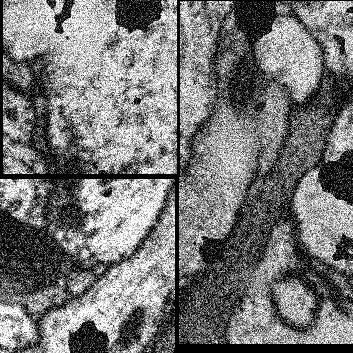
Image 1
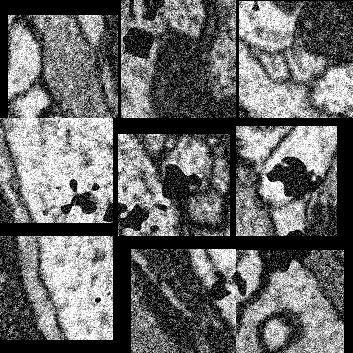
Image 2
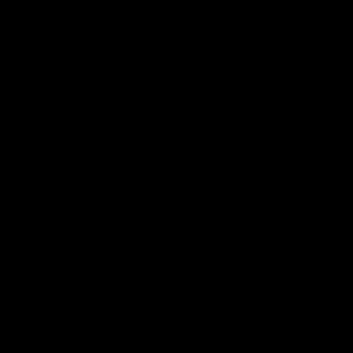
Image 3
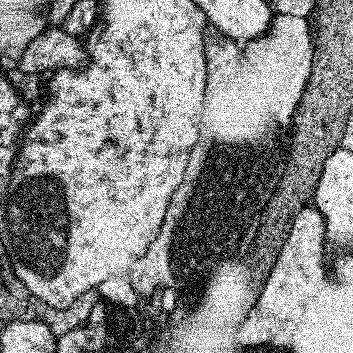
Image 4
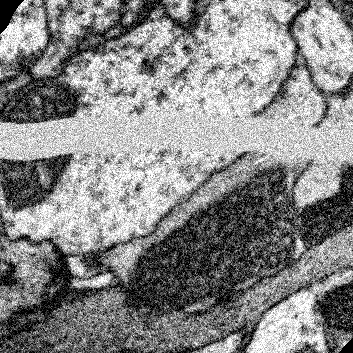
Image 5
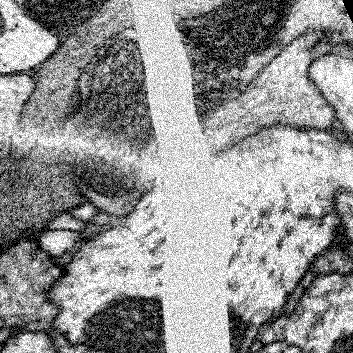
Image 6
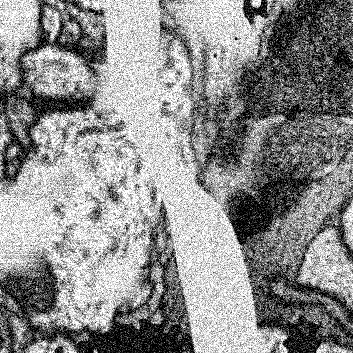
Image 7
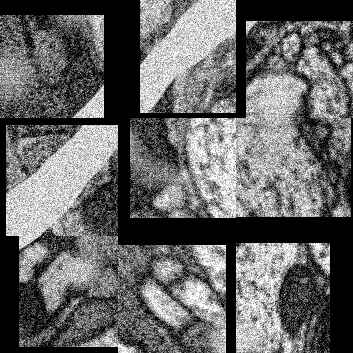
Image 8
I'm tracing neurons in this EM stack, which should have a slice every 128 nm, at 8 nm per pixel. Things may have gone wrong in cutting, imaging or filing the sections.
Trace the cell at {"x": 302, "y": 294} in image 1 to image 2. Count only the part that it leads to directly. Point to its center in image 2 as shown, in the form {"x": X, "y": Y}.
{"x": 278, "y": 332}

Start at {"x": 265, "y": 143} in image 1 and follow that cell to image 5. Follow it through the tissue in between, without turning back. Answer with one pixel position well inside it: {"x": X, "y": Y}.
{"x": 350, "y": 115}

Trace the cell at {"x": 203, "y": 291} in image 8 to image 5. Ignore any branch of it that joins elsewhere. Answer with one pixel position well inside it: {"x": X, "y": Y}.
{"x": 76, "y": 266}

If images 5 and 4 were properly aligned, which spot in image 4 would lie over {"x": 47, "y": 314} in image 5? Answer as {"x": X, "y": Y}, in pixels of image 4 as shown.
{"x": 152, "y": 349}

